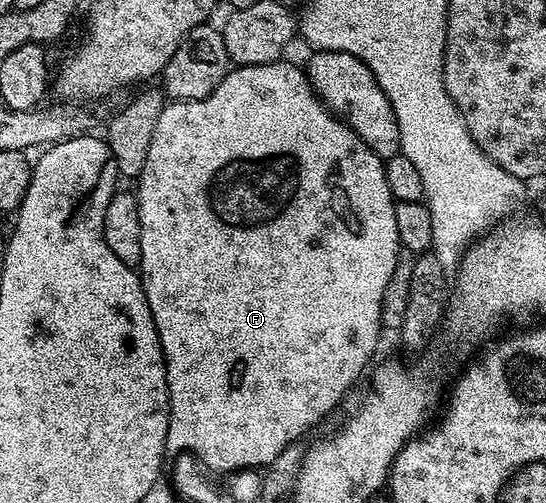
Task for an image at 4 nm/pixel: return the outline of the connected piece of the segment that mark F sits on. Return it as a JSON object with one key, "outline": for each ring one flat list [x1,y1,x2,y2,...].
{"outline":[[281,58,275,64,246,64,233,67,218,82,218,86,206,98,201,100,172,100,165,103,162,114,158,117,158,126,154,126,154,138,150,138,150,150,146,153,146,166,138,178,140,188,135,189,136,201,138,202,138,218,142,222,142,262,139,266,140,281,146,294,146,302,150,306,150,314,154,318,154,326,158,330,160,345,164,351,164,365,166,366,166,378,168,379,168,449,196,448,196,456,212,474,232,474,239,468,239,464,249,464,252,470,263,469,266,462,278,458,282,450,286,450,291,444,297,443,319,420,324,420,340,404,340,399,352,388,352,383,364,372,368,363,373,363,372,355,376,352,376,343,380,340,382,325,382,294,386,294,386,282,390,282,390,274,394,274,396,260,401,254,400,239,398,238,398,225,394,223,394,210,397,201,392,199,390,186,386,186,386,174,384,173,384,161,375,156,354,134,354,130,348,127,339,116,333,116,324,106,323,100,317,96,312,84,308,80,307,71,296,64,287,64,287,59]]}

